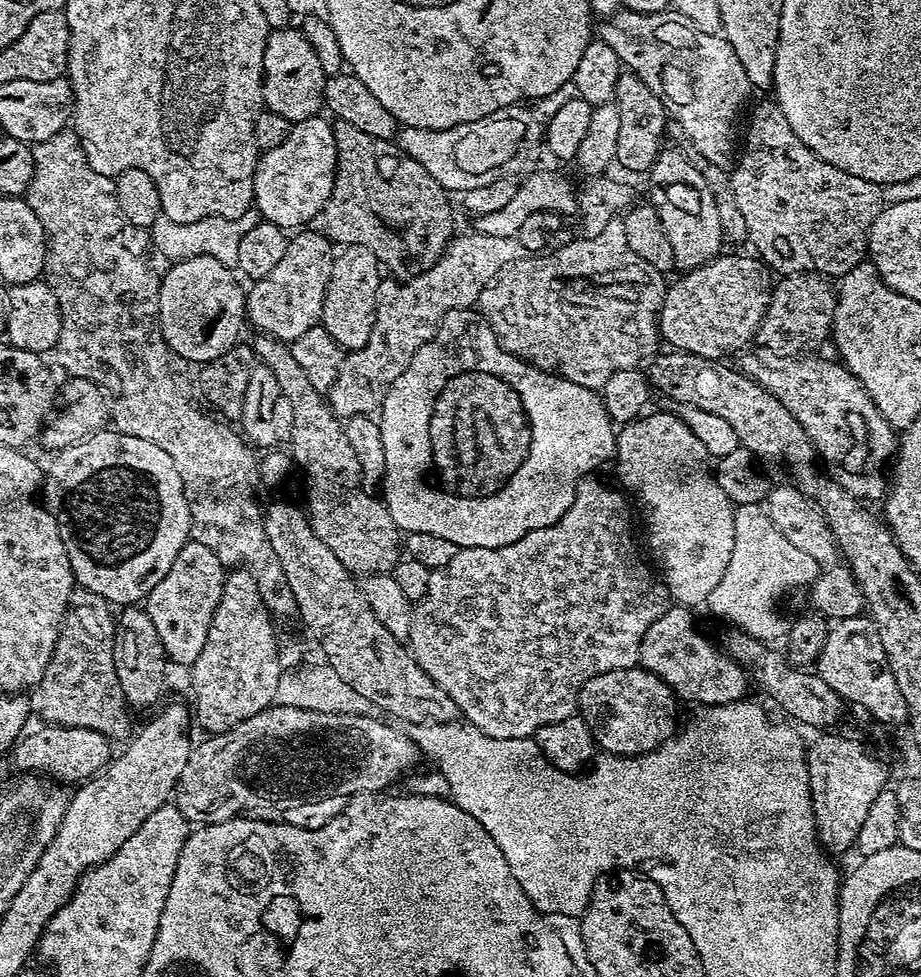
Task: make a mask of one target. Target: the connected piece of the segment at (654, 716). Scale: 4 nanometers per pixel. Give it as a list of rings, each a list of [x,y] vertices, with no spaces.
[[[637,666],[590,678],[580,691],[578,715],[590,726],[597,749],[613,756],[640,756],[676,735],[676,704],[678,697],[670,685]]]

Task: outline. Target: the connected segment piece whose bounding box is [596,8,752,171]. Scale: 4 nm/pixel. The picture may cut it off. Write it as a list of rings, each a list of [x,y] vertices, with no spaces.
[[[621,8],[614,15],[603,19],[596,28],[599,41],[610,46],[618,55],[620,63],[635,73],[640,81],[650,87],[655,96],[663,101],[669,115],[680,124],[683,135],[688,136],[698,152],[719,169],[729,171],[734,164],[734,122],[738,110],[752,87],[746,70],[738,59],[734,48],[723,35],[705,34],[693,26],[688,18],[674,10],[654,13],[640,13]]]

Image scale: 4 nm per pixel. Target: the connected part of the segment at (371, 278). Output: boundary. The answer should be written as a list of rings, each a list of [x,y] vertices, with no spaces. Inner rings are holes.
[[[349,244],[335,253],[330,278],[326,286],[326,298],[322,306],[320,324],[345,350],[360,348],[370,338],[376,321],[376,305],[380,295],[382,265],[366,246]]]

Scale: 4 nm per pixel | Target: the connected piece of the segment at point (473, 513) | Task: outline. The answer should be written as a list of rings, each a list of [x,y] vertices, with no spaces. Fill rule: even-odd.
[[[472,308],[450,310],[442,318],[434,338],[426,342],[414,354],[410,366],[392,384],[386,394],[384,405],[378,409],[378,419],[382,430],[382,450],[386,450],[386,470],[382,481],[382,499],[388,506],[388,512],[394,518],[401,533],[421,532],[422,534],[438,534],[438,538],[446,538],[462,548],[501,548],[507,544],[518,542],[526,534],[539,528],[550,526],[566,514],[570,502],[574,502],[574,494],[578,482],[591,477],[592,472],[603,460],[611,461],[616,450],[617,429],[613,420],[604,409],[601,397],[586,386],[578,386],[574,382],[554,376],[551,372],[543,372],[532,365],[510,354],[498,342],[494,330],[479,311]]]

